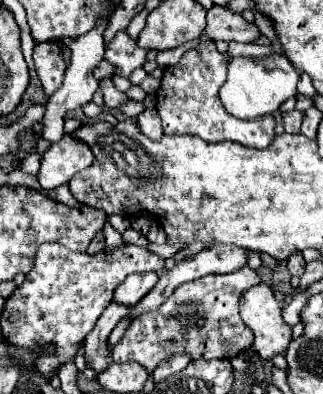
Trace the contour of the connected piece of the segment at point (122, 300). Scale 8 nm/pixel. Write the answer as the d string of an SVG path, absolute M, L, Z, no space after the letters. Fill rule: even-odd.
M144 272L144 274L132 274L128 276L114 292L112 302L116 304L128 304L134 306L138 304L158 282L158 276L154 272Z

